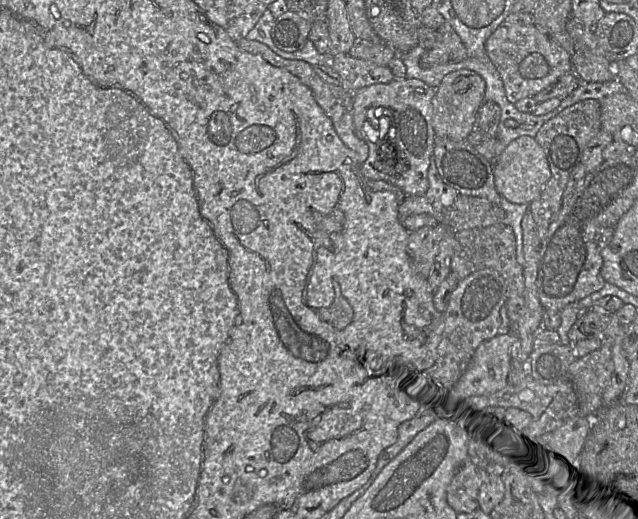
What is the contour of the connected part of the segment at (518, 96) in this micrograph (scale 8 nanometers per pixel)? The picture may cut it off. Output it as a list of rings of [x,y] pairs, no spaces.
[[[534,25],[531,26],[500,26],[486,41],[486,53],[498,71],[503,82],[507,99],[515,104],[519,100],[533,97],[540,93],[562,75],[573,72],[571,57],[552,38],[540,32]]]

